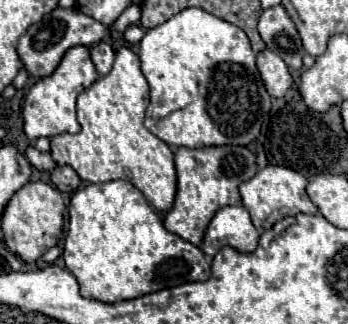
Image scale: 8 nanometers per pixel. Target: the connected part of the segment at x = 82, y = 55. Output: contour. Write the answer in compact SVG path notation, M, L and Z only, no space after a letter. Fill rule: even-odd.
M73 46L67 50L67 54L63 56L61 64L57 66L57 70L51 76L45 76L41 80L37 80L31 90L25 96L25 104L23 104L23 130L25 136L29 140L37 140L41 136L55 136L55 134L77 134L81 130L77 118L75 118L75 100L77 96L89 88L95 80L99 78L91 56L89 56L89 48L85 46Z

